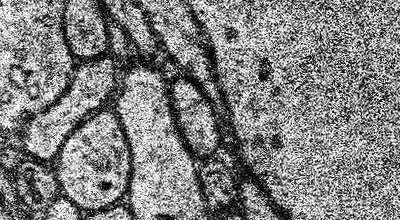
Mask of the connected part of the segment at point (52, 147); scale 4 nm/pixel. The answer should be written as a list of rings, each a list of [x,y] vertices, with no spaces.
[[[110,56],[95,58],[80,62],[72,71],[72,79],[62,96],[54,100],[48,108],[42,108],[40,112],[23,123],[19,131],[18,146],[27,157],[39,162],[55,163],[56,157],[62,152],[62,144],[66,144],[66,136],[82,124],[94,112],[105,109],[113,101],[118,89],[118,70],[116,74],[117,61]]]

